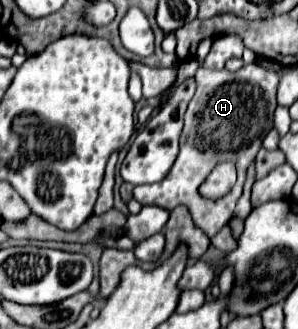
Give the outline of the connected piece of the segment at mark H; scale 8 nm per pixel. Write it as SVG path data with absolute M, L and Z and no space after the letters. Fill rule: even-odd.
M195 57L195 61L199 65L195 73L197 91L185 113L185 127L181 135L179 157L163 181L135 187L133 197L141 205L157 205L167 211L175 209L177 205L187 205L191 209L191 215L197 227L201 227L209 237L213 237L231 219L235 203L243 191L245 171L249 163L255 159L257 151L261 149L265 135L273 129L273 111L277 107L275 93L279 85L279 73L255 63L245 65L243 69L231 73L227 69L209 69L199 57ZM221 161L235 161L237 183L225 197L211 201L201 197L197 187L205 181L211 169Z

